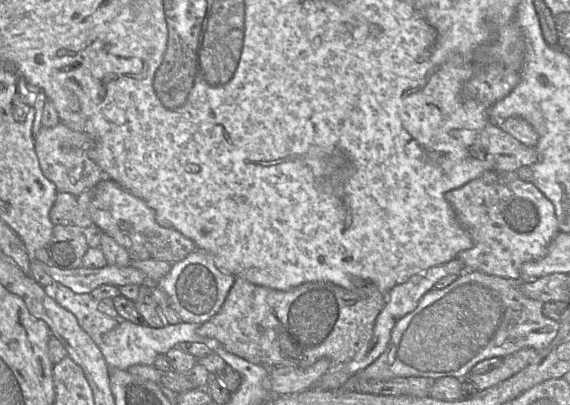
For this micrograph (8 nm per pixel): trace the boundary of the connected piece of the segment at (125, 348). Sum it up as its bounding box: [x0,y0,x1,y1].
[98,320,221,370]

